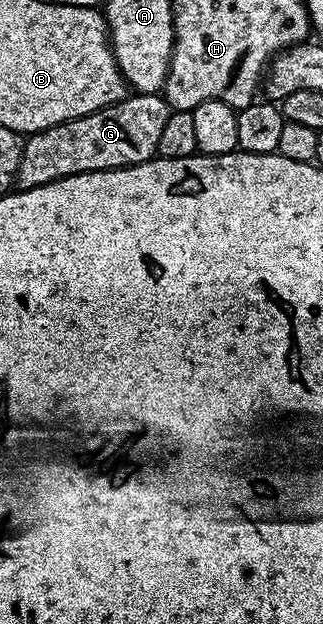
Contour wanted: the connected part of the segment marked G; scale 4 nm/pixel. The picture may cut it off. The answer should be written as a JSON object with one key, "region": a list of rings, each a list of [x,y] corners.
{"region":[[[134,93],[92,115],[84,115],[80,119],[65,121],[51,129],[29,134],[22,147],[22,158],[16,178],[17,188],[31,189],[77,173],[91,173],[101,169],[123,169],[129,165],[152,161],[158,151],[160,131],[164,131],[164,123],[168,123],[171,112],[170,104],[166,102],[165,96],[156,93]]]}

